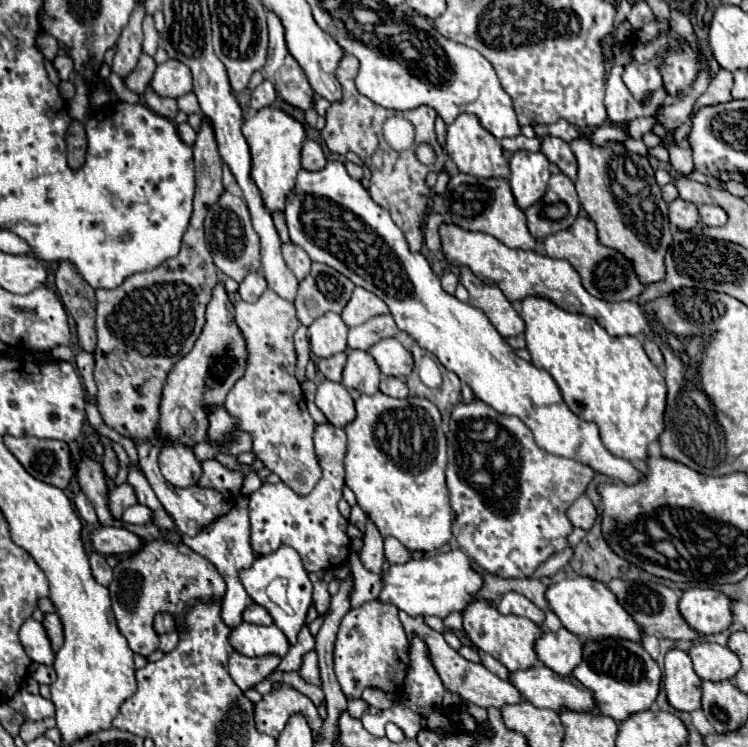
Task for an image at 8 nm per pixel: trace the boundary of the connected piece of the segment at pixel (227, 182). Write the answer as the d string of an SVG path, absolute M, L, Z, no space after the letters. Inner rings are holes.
M224 164L224 188L226 188L230 194L236 194L236 196L244 198L244 196L242 196L242 190L240 190L236 178L234 178L234 174L230 172L230 168L228 168L226 164Z

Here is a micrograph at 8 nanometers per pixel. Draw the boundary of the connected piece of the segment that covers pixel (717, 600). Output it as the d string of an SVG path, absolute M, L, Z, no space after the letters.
M690 588L680 598L680 614L700 634L720 634L732 626L732 598L712 588Z

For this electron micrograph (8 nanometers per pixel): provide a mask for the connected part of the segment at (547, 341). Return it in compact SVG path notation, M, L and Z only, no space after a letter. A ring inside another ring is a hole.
M528 296L522 300L520 312L526 324L526 348L532 356L532 364L546 370L564 394L564 402L574 414L584 420L592 420L600 428L604 446L618 458L624 460L648 460L648 444L658 440L664 432L664 408L666 408L666 382L658 368L646 356L638 336L610 336L596 318L566 312L548 298Z

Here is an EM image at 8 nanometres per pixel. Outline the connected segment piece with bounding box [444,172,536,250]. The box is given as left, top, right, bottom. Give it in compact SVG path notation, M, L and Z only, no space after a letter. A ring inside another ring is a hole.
M458 172L448 182L444 202L448 208L448 214L446 214L448 222L452 222L452 224L458 224L466 230L478 230L478 232L492 234L496 240L500 240L508 248L532 250L536 246L536 240L530 236L530 232L526 228L524 212L516 206L510 184L502 178L484 180L484 178L474 178L470 174Z

